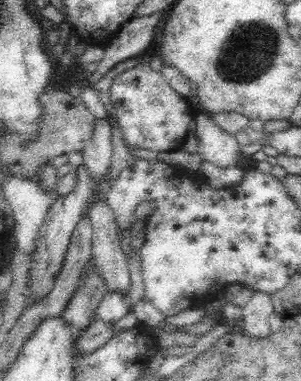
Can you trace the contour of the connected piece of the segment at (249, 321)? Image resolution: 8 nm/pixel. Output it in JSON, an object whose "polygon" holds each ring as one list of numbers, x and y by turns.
{"polygon":[[255,291,250,301,242,308,243,333,254,338,263,338,271,333,269,317,274,313,271,294]]}

